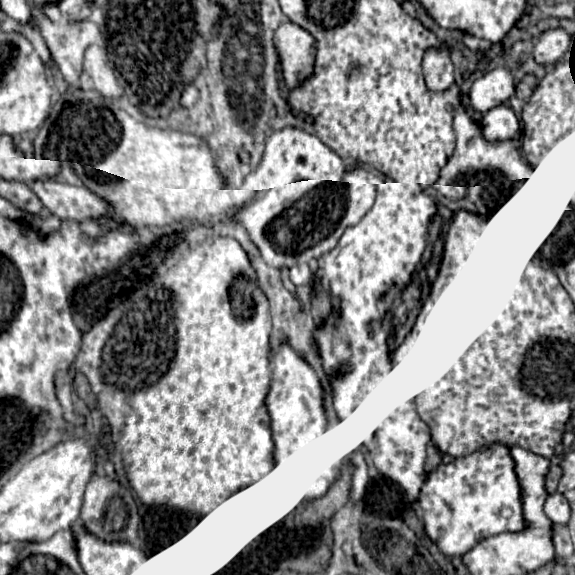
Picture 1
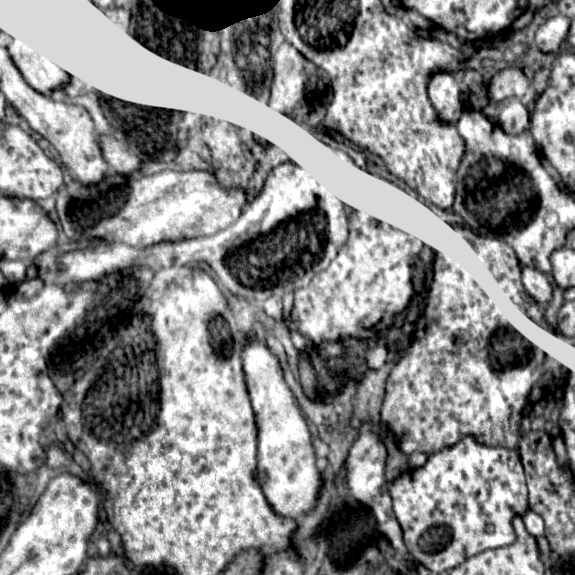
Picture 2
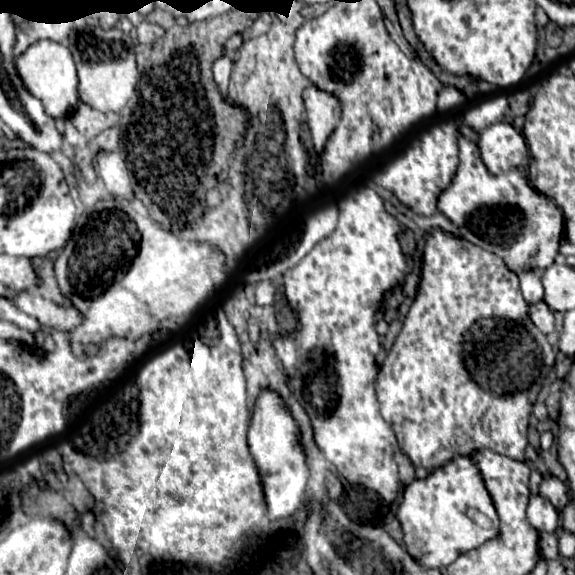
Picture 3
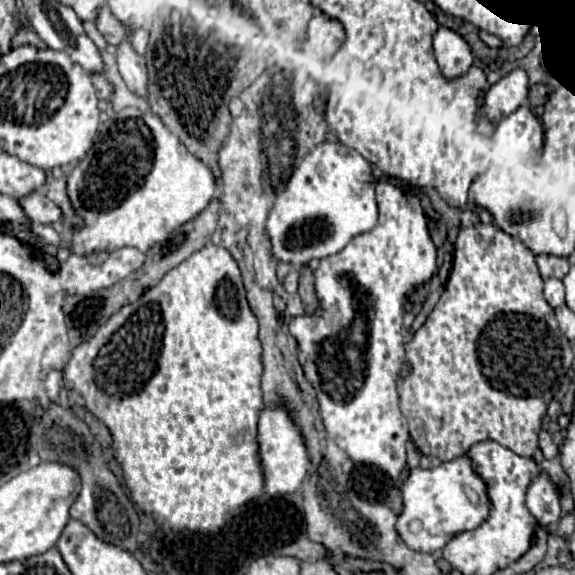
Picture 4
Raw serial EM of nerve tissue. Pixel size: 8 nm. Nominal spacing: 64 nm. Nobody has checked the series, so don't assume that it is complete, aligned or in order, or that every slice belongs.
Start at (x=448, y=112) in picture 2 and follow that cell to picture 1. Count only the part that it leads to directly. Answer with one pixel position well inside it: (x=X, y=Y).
(x=438, y=71)

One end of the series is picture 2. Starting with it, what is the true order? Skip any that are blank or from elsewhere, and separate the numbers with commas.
2, 1, 3, 4

